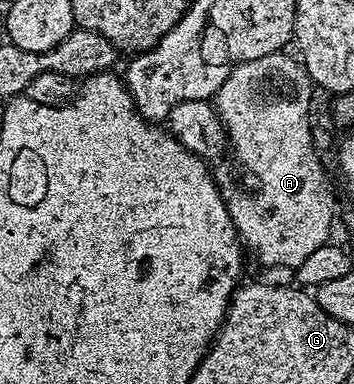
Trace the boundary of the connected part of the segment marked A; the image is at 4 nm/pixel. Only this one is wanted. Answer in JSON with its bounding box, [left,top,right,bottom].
[214,52,332,270]

